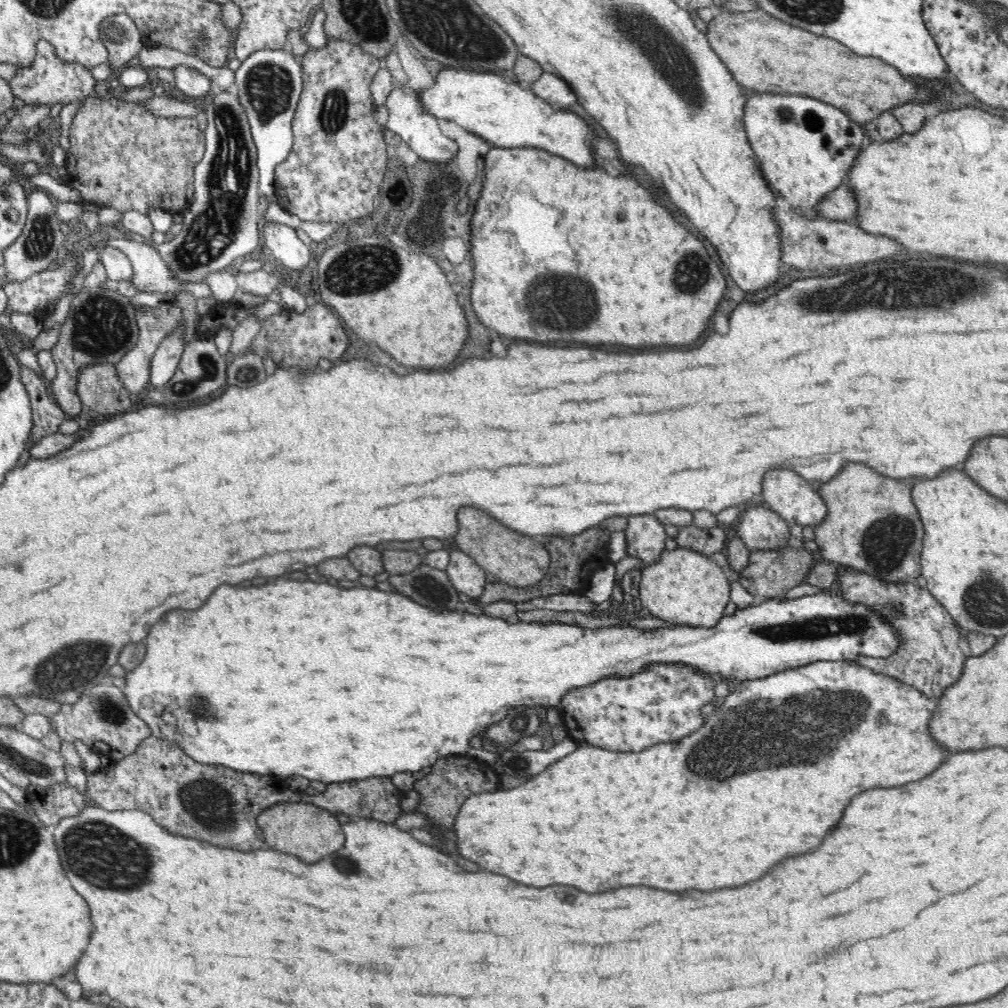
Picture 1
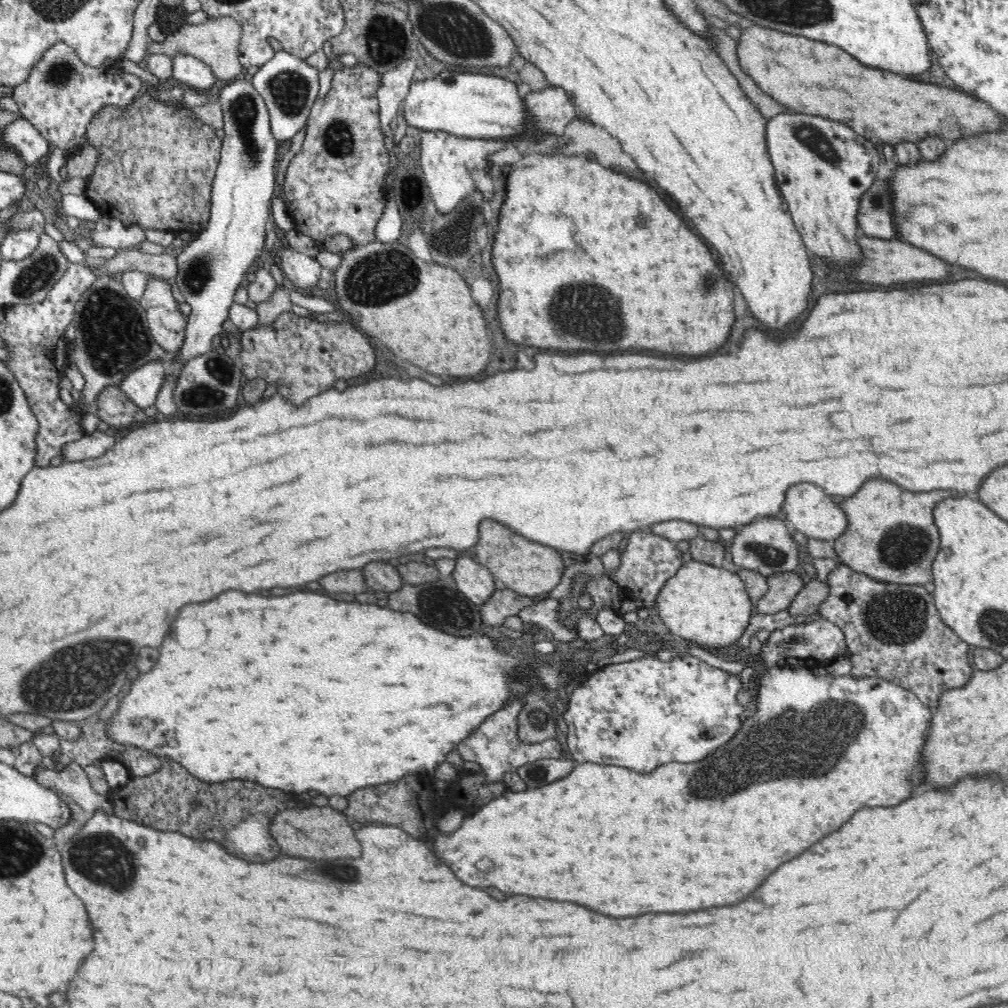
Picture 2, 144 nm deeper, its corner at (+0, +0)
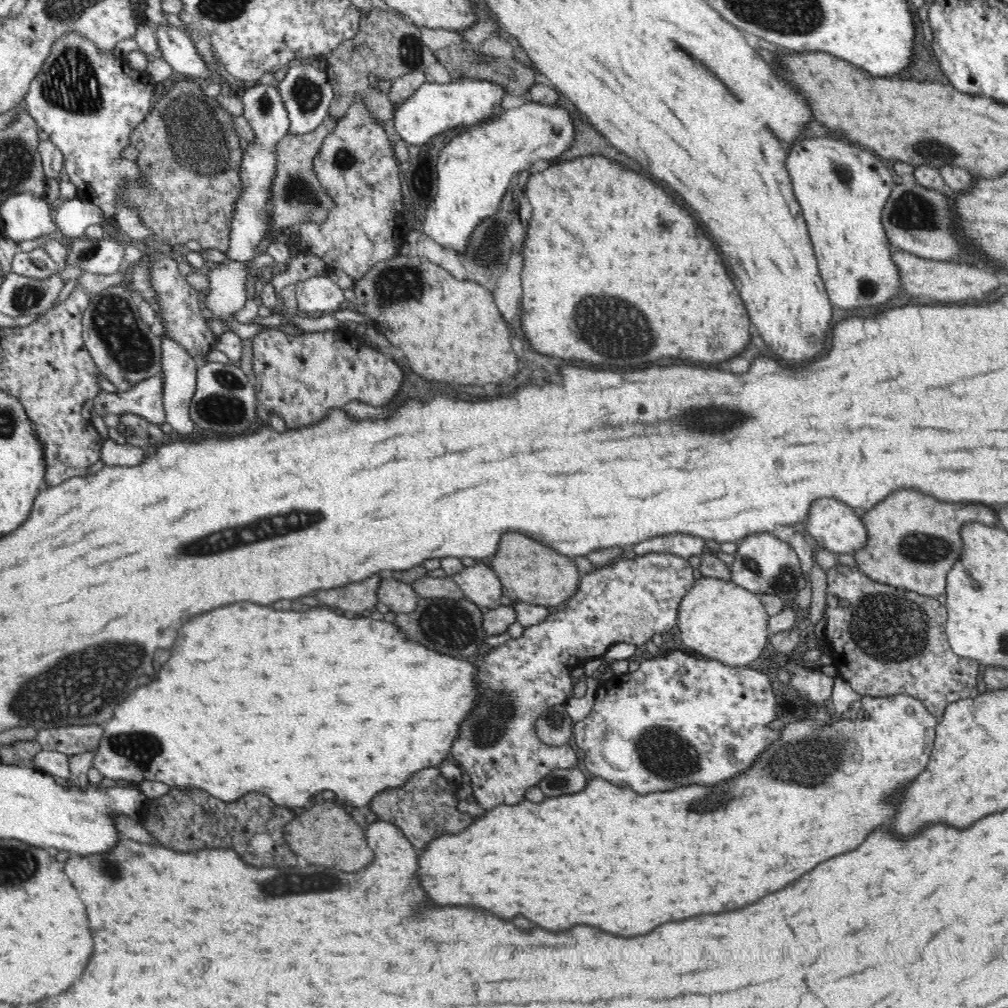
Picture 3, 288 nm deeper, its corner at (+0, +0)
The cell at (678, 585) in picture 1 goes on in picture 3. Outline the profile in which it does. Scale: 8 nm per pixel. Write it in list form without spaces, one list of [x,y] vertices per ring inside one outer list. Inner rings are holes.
[[[702,578],[702,580],[698,580],[696,588],[692,584],[692,590],[686,592],[686,596],[682,598],[682,602],[678,606],[678,628],[680,628],[680,636],[682,636],[684,644],[696,656],[712,658],[712,660],[722,662],[732,668],[752,670],[754,664],[762,656],[768,656],[768,650],[770,650],[768,648],[770,646],[768,622],[770,622],[770,616],[756,594],[752,594],[750,590],[744,590],[742,586],[738,586],[734,582],[724,582],[724,580],[716,580],[716,578]]]

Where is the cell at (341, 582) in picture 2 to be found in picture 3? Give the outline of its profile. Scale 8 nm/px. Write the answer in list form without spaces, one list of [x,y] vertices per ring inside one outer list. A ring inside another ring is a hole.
[[[372,576],[366,582],[354,582],[342,588],[334,588],[338,598],[340,598],[340,606],[330,606],[332,610],[340,610],[344,614],[364,614],[366,610],[376,614],[376,604],[378,600],[378,590],[384,582],[384,576]]]

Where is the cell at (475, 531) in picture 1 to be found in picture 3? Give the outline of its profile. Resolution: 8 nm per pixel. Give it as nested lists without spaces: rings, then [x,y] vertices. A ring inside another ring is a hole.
[[[518,532],[502,534],[500,550],[488,560],[488,564],[500,576],[502,586],[510,590],[516,600],[528,602],[532,606],[544,606],[548,610],[568,604],[580,586],[580,574],[572,558],[562,556],[542,542],[536,542]]]

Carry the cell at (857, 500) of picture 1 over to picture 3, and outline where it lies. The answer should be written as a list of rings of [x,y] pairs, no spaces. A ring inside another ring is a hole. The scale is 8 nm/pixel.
[[[896,490],[872,510],[858,510],[858,518],[862,518],[868,532],[866,546],[854,552],[860,570],[886,586],[918,592],[936,600],[946,594],[946,574],[962,554],[964,542],[958,538],[958,522],[970,522],[970,518],[974,518],[974,522],[994,522],[994,526],[1002,528],[996,508],[942,502],[920,490]]]

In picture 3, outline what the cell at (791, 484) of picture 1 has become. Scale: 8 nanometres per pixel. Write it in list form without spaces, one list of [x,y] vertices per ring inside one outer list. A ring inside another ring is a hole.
[[[836,498],[814,500],[806,524],[816,542],[836,556],[854,556],[868,540],[858,510]]]

